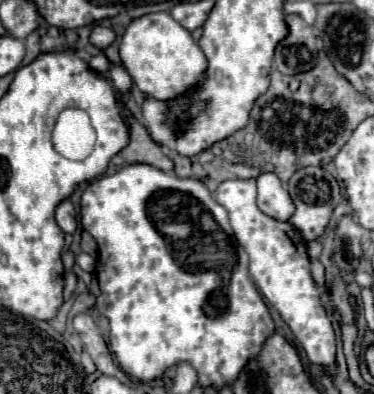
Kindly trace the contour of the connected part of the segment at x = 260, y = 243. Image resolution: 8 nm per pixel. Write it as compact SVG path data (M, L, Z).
M226 180L216 190L216 202L224 206L230 214L230 224L236 240L248 252L250 258L250 278L264 298L280 312L282 320L290 326L296 340L308 354L308 360L320 366L326 374L336 372L336 336L332 322L322 306L322 294L330 294L314 282L310 274L310 258L304 254L304 238L290 222L274 220L272 216L260 212L256 206L256 180Z

